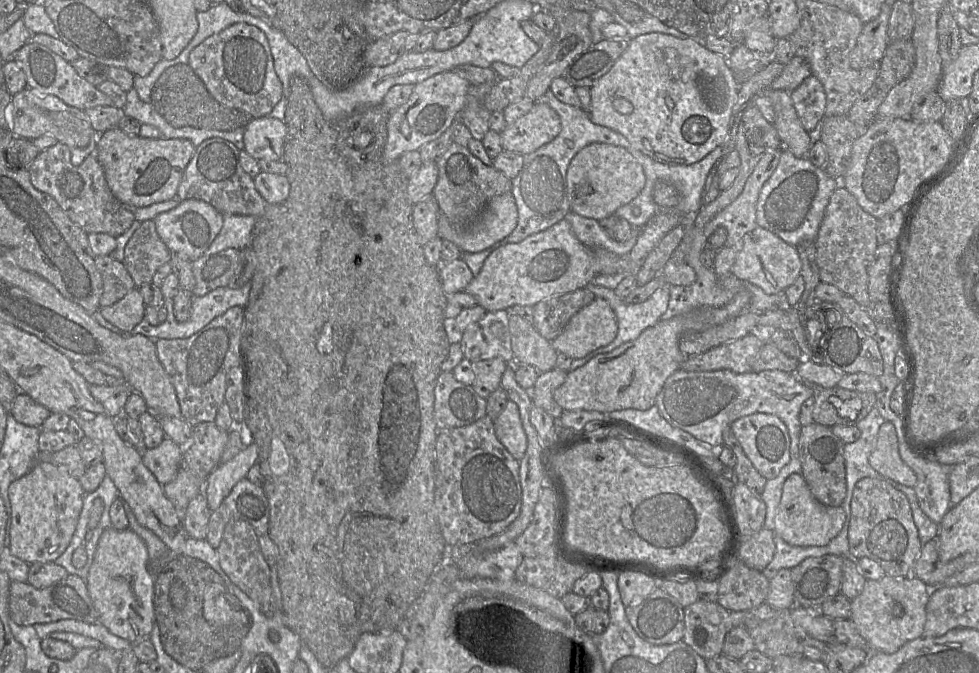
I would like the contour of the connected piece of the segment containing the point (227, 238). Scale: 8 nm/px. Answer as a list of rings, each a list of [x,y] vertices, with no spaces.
[[[223,214],[223,226],[203,255],[250,245],[256,217],[250,215]]]

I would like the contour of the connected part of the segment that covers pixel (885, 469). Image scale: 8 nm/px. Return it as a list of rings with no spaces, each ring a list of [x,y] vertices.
[[[885,421],[880,426],[876,447],[870,454],[868,462],[882,476],[914,488],[916,476],[899,455],[898,438],[892,423]]]

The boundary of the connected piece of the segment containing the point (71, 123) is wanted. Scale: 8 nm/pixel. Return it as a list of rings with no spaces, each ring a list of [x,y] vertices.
[[[27,86],[12,96],[9,118],[14,136],[33,140],[43,135],[52,135],[58,142],[65,144],[71,152],[71,163],[74,166],[96,152],[98,133],[85,111],[67,105],[55,95],[41,95]]]

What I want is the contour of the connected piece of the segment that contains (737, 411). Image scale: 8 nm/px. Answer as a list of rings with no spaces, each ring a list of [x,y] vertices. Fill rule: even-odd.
[[[679,368],[666,379],[654,405],[670,424],[713,446],[723,445],[722,432],[725,427],[743,416],[753,413],[774,414],[784,422],[790,438],[790,459],[775,478],[766,481],[761,493],[766,505],[763,527],[774,531],[774,518],[784,481],[792,473],[801,473],[798,443],[802,425],[799,412],[802,403],[811,396],[813,389],[806,386],[794,372],[763,370],[736,373],[728,369],[687,371]]]

